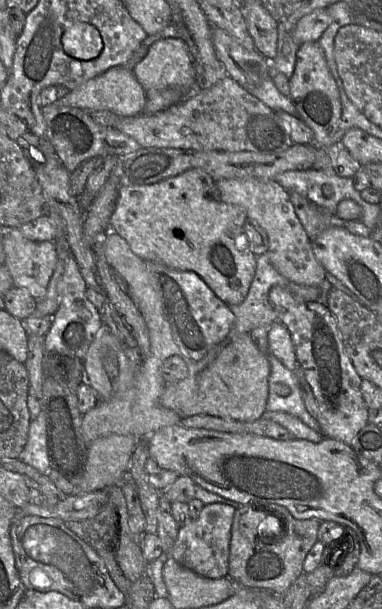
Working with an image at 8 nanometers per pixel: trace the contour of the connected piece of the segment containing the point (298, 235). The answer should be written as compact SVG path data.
M253 177L222 179L216 181L216 189L211 196L214 200L235 204L246 210L249 219L253 219L266 231L268 235L268 257L274 268L286 279L299 285L321 287L326 279L326 270L313 253L311 240L299 220L289 192L276 180L262 180Z

